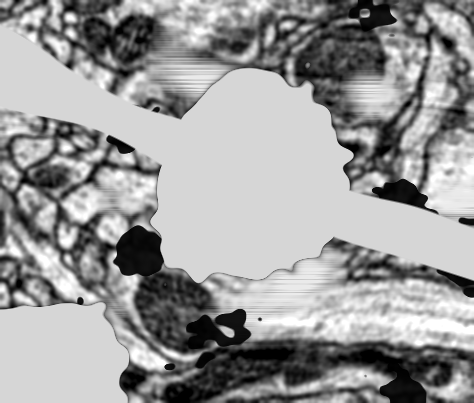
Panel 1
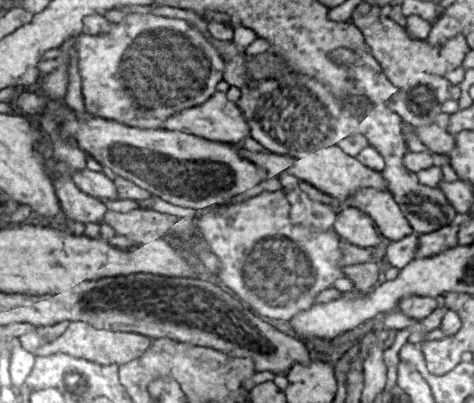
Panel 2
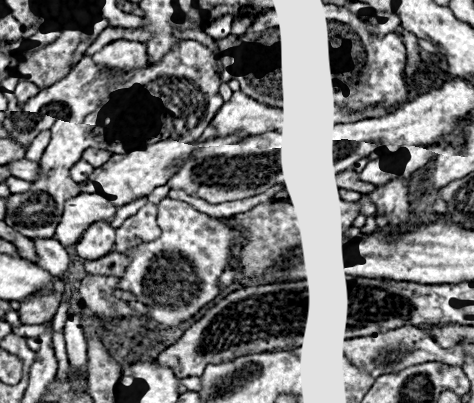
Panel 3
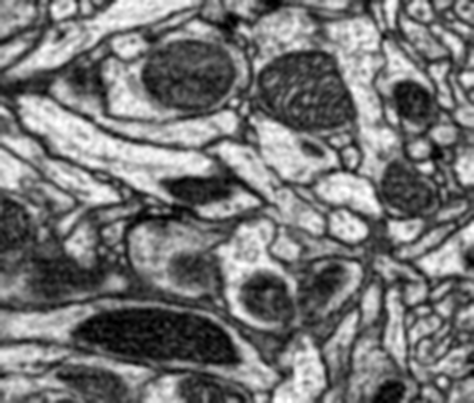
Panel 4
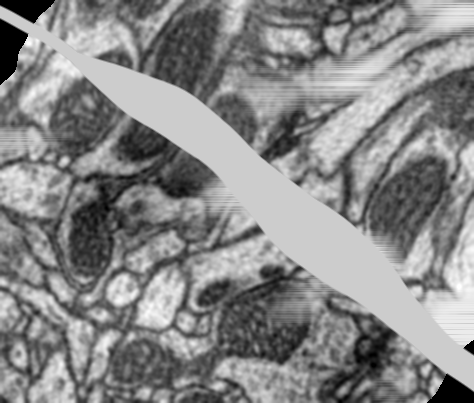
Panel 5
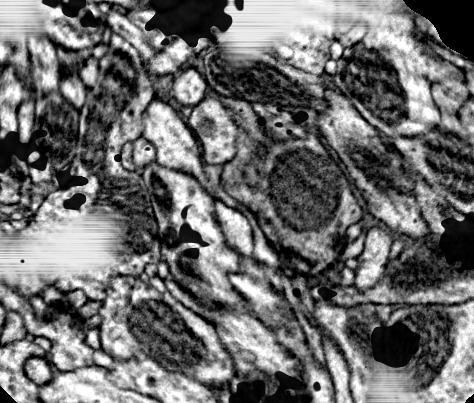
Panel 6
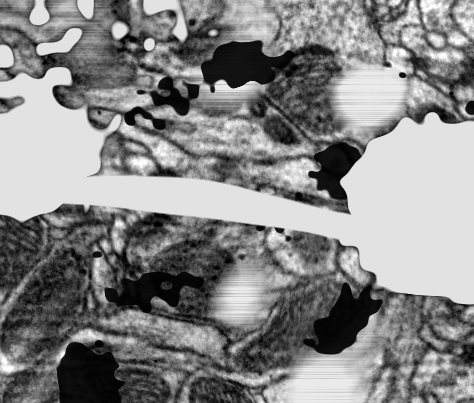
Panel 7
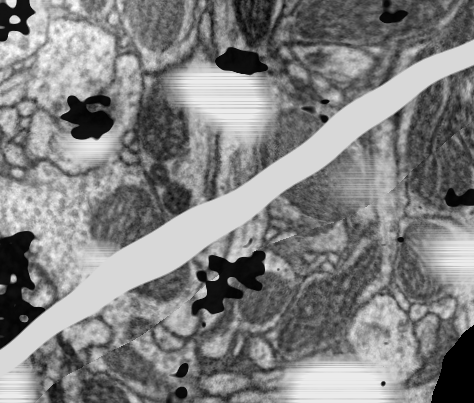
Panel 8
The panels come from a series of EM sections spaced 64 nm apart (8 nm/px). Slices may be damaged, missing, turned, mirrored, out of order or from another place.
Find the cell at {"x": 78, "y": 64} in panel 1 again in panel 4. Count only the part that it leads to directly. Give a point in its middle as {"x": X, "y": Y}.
{"x": 443, "y": 134}

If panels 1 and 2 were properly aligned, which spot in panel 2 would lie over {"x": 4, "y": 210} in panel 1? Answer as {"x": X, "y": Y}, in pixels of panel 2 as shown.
{"x": 466, "y": 254}

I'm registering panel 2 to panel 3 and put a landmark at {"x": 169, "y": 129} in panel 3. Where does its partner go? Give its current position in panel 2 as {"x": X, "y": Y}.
{"x": 285, "y": 132}

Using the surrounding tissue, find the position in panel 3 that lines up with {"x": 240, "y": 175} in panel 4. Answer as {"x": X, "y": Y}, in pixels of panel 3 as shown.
{"x": 198, "y": 158}

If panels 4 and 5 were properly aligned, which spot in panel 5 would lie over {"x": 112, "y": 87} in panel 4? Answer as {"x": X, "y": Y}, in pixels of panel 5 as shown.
{"x": 451, "y": 122}

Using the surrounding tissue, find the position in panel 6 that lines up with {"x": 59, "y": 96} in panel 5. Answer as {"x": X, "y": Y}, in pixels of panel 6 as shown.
{"x": 384, "y": 60}

